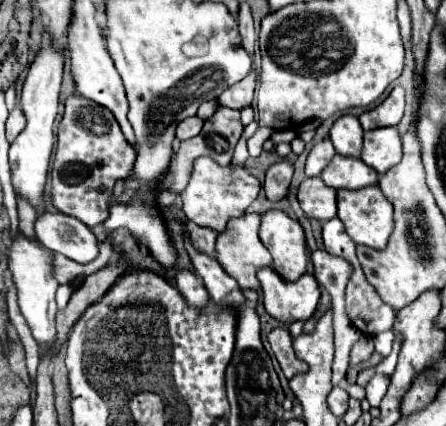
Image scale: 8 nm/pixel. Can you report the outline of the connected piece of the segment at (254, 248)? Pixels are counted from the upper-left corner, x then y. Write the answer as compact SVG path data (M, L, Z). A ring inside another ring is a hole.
M245 212L239 218L231 218L227 222L225 230L217 234L217 242L215 242L217 262L223 266L223 270L229 276L233 276L239 282L241 288L259 290L259 280L255 276L257 270L265 268L265 266L273 266L273 258L259 238L259 226L261 226L261 214L259 212Z

